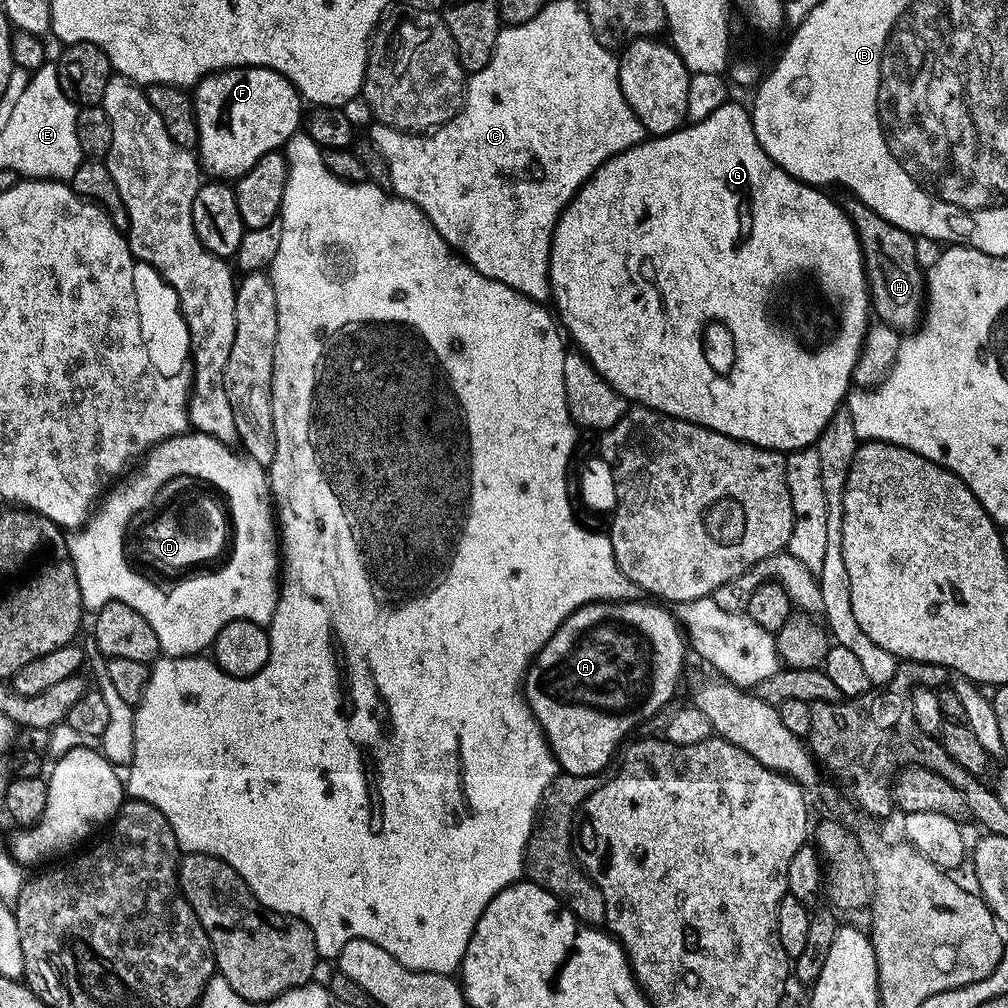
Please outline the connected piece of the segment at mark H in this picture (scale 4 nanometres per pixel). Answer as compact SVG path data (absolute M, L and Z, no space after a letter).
M848 198L842 207L852 219L856 237L864 249L871 311L880 315L879 323L889 324L901 334L911 333L921 323L926 308L926 272L916 261L913 233L881 220L858 199Z

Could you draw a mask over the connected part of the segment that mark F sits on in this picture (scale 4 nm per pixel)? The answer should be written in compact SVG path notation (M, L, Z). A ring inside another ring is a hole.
M225 68L222 72L211 73L195 85L194 103L200 139L198 163L205 173L213 172L216 175L213 177L224 182L235 181L246 174L246 170L250 170L250 166L254 166L262 154L283 149L302 124L300 93L291 80L269 68Z

